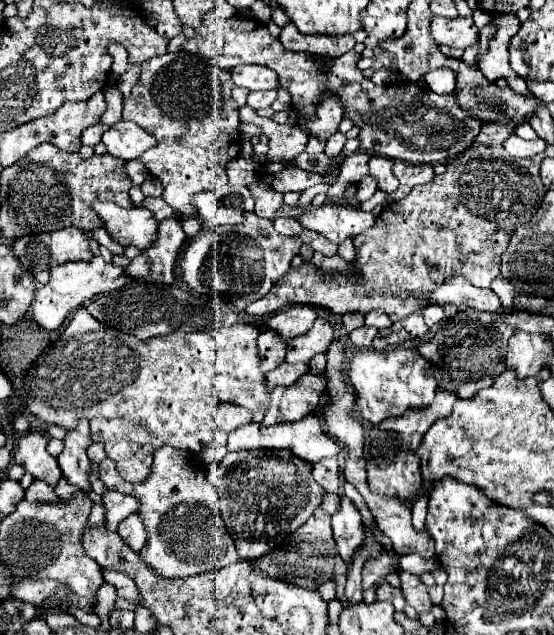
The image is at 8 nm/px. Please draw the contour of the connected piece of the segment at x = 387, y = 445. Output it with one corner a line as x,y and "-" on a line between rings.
437,390
435,402
433,406
429,406
429,410
417,410
417,414
407,414
405,418
381,422
381,426
365,426
365,460
371,492
381,496
393,496
399,500
411,500
417,494
423,480
415,450
431,424
451,414
455,400
459,400
455,394

